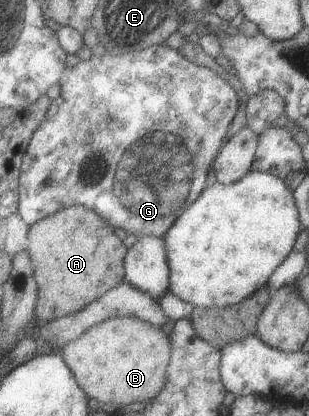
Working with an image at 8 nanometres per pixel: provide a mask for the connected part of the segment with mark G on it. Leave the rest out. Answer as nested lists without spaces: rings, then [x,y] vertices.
[[[163,44],[123,56],[108,55],[107,52],[103,52],[100,55],[93,55],[89,60],[80,60],[75,66],[70,66],[65,70],[61,79],[62,95],[56,101],[52,100],[52,107],[50,107],[46,119],[42,121],[42,125],[38,127],[38,131],[34,133],[30,147],[27,149],[26,157],[24,157],[19,189],[20,215],[26,220],[26,223],[32,225],[32,223],[36,223],[36,221],[40,221],[40,219],[44,219],[44,217],[48,217],[52,213],[55,214],[63,209],[78,206],[78,203],[80,203],[80,205],[84,205],[88,209],[98,211],[114,227],[124,229],[127,234],[131,233],[137,238],[142,236],[165,238],[168,235],[168,231],[174,227],[174,223],[178,221],[178,218],[184,215],[184,211],[188,211],[188,207],[207,189],[209,182],[213,179],[212,175],[216,159],[220,157],[220,153],[222,153],[229,140],[226,138],[228,129],[230,129],[236,113],[240,113],[238,112],[240,99],[236,89],[220,76],[208,67],[194,65],[186,55],[182,55],[177,49],[165,47]]]

